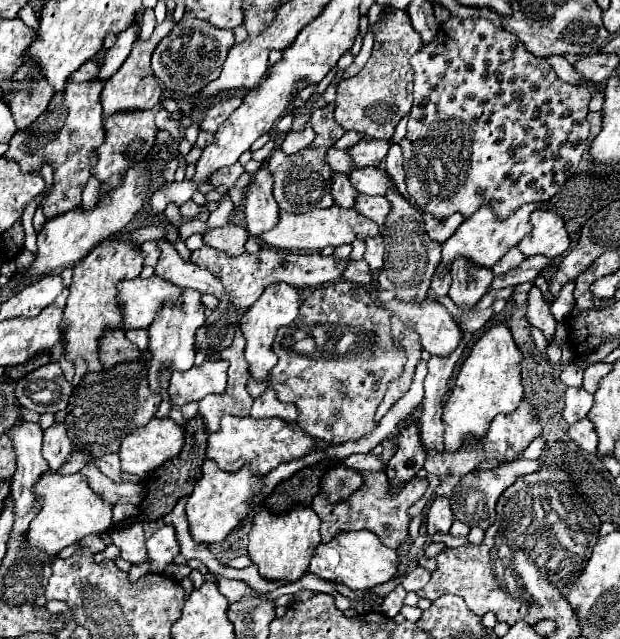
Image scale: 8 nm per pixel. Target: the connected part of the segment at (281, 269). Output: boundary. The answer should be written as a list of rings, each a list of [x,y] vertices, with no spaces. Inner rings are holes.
[[[201,246],[199,250],[193,252],[191,256],[193,264],[207,268],[209,272],[213,272],[215,276],[219,276],[221,284],[225,286],[225,298],[219,302],[219,308],[215,308],[211,312],[211,316],[205,320],[205,324],[197,330],[197,338],[195,338],[195,348],[203,354],[219,354],[223,348],[227,348],[231,344],[233,338],[233,330],[237,320],[245,314],[245,310],[249,306],[253,306],[257,302],[257,298],[263,294],[263,290],[275,282],[287,282],[295,288],[305,288],[305,286],[321,286],[327,282],[335,282],[343,276],[347,264],[351,262],[351,258],[347,260],[339,260],[335,256],[323,256],[323,254],[289,254],[277,248],[261,248],[257,254],[241,254],[237,258],[231,258],[229,254],[211,248],[211,246]]]

